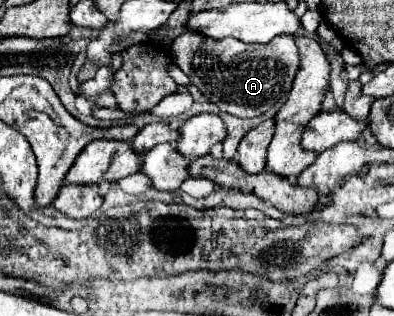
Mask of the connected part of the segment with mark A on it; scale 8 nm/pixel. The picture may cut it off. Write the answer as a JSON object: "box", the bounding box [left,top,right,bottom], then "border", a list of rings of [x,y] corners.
{"box":[172,29,300,117],"border":[[[188,29],[172,41],[172,57],[174,63],[190,77],[192,85],[202,91],[202,95],[206,95],[222,111],[236,117],[256,117],[268,111],[290,91],[300,65],[300,53],[294,37],[290,35],[282,35],[266,45],[260,45],[242,43],[230,37],[212,39]]]}

